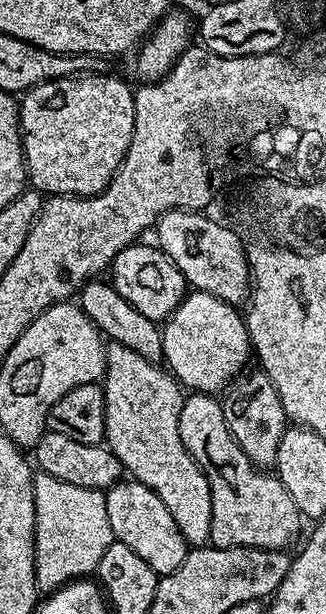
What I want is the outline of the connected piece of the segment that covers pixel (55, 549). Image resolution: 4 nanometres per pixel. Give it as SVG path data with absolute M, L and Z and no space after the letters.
M37 471L32 477L32 493L36 499L36 586L49 594L69 581L95 573L114 537L101 489L70 486L70 482L58 482L58 478Z

